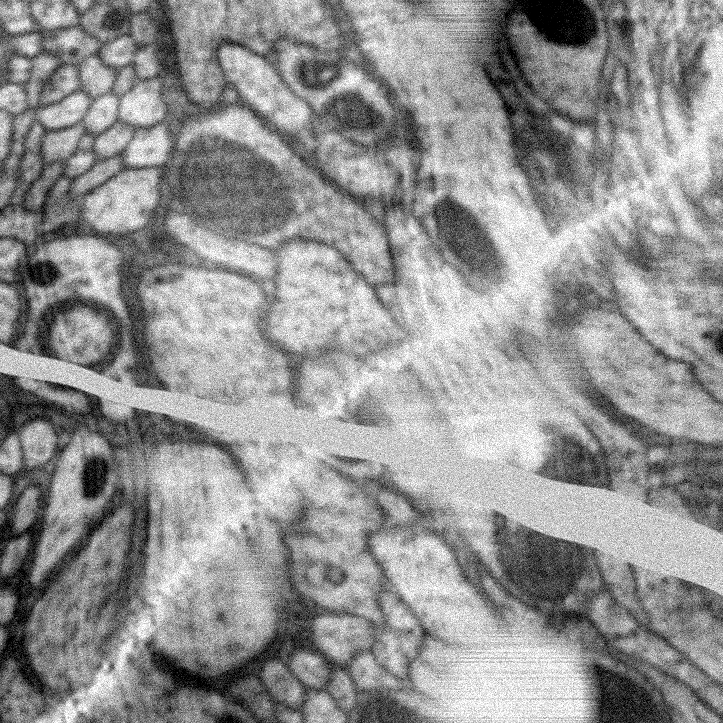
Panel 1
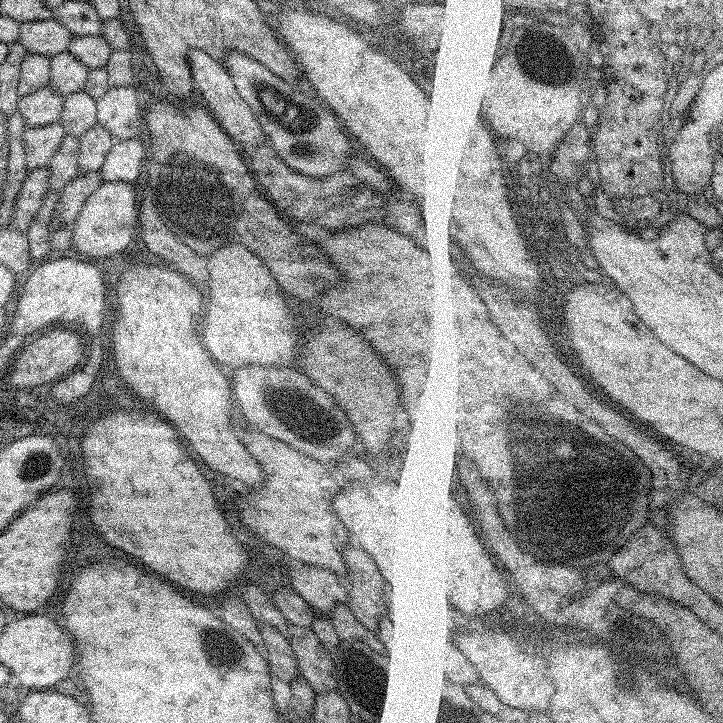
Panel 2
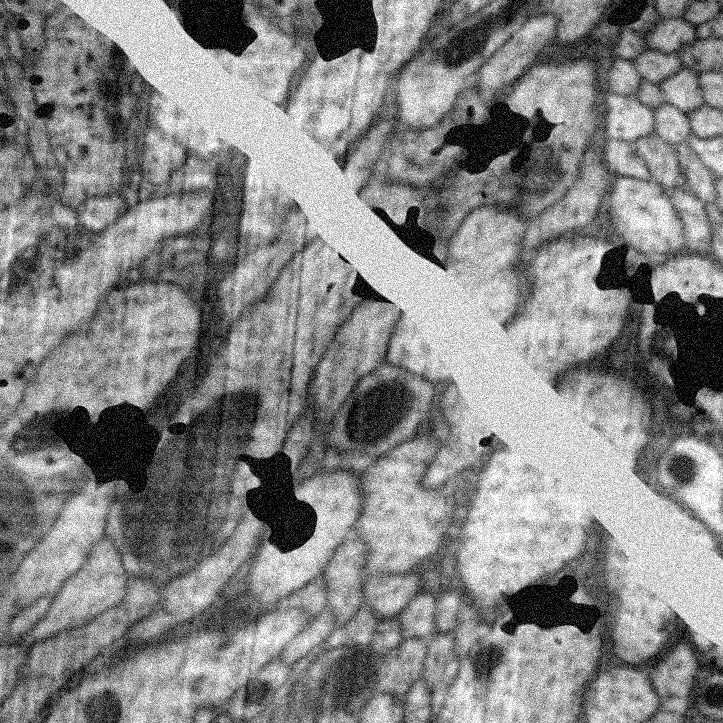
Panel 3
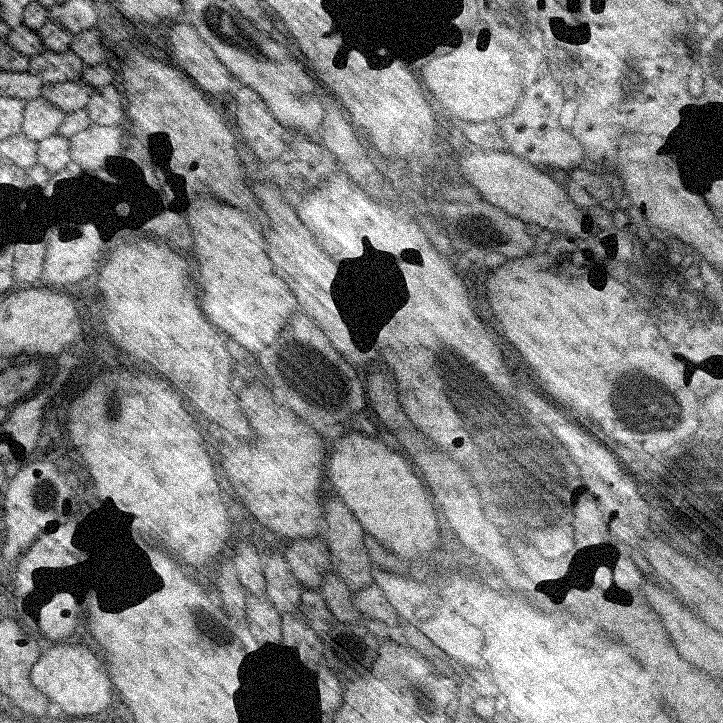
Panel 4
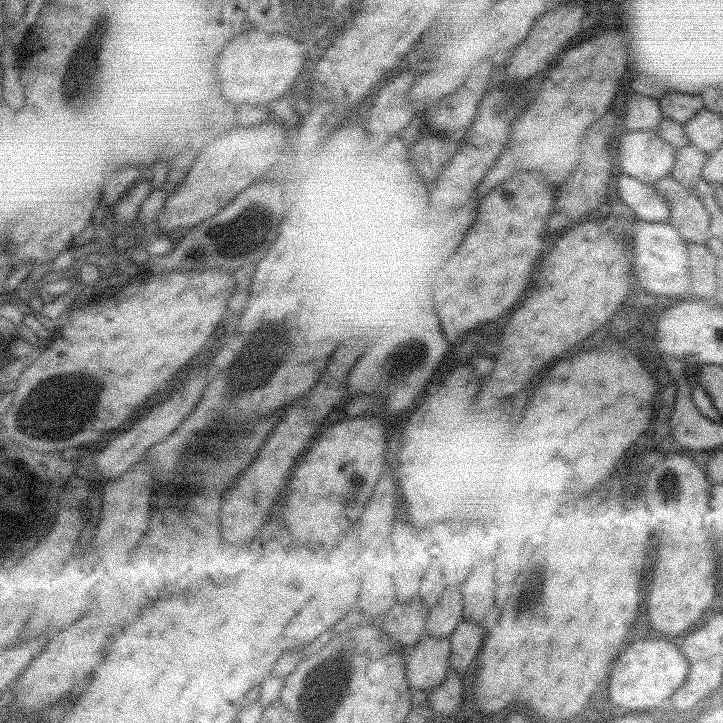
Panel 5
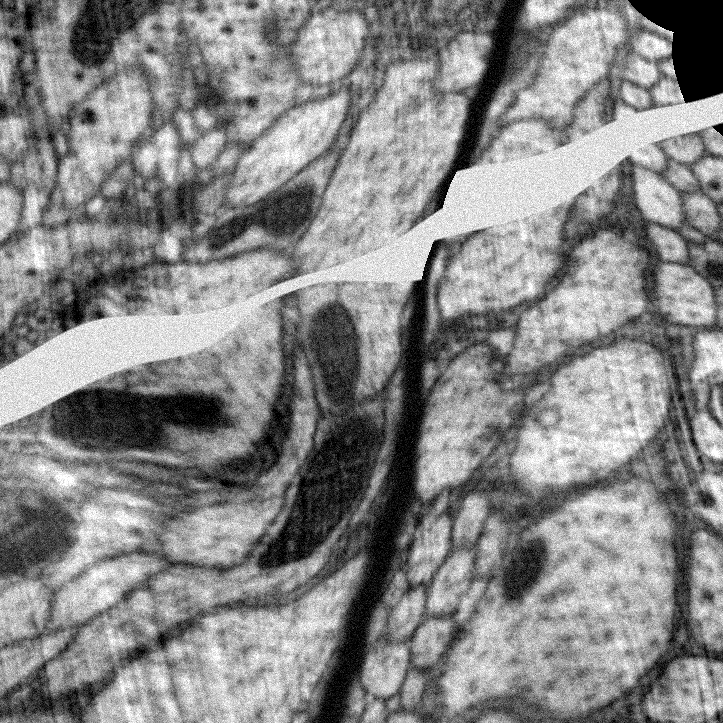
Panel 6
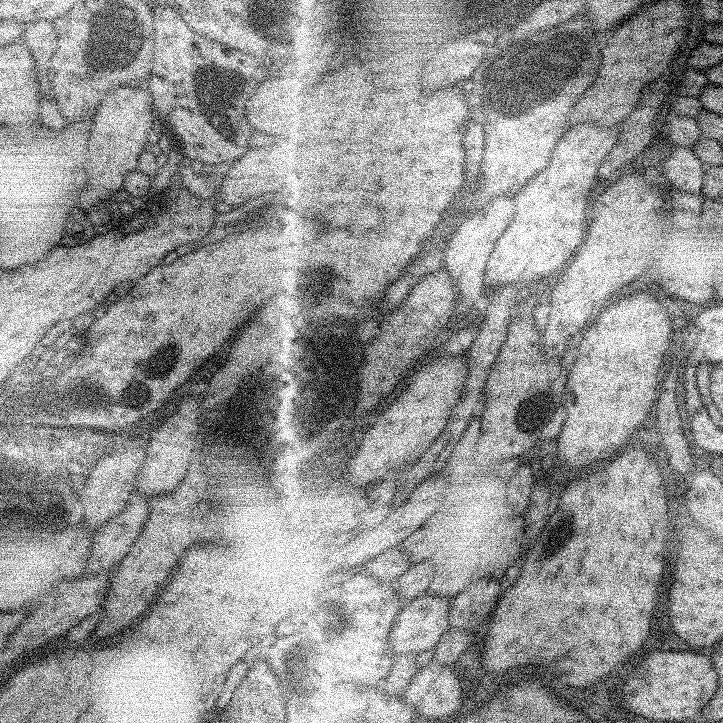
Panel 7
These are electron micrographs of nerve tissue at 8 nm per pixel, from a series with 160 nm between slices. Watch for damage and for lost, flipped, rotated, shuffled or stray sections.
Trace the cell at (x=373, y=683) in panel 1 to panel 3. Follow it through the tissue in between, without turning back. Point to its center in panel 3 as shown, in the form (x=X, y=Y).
(x=358, y=631)

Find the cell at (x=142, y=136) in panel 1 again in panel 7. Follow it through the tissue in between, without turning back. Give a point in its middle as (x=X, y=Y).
(x=687, y=209)

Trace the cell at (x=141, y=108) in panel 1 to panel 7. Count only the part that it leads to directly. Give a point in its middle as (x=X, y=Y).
(x=680, y=165)

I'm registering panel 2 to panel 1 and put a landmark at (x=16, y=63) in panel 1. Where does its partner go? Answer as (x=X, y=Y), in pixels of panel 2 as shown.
(x=3, y=48)

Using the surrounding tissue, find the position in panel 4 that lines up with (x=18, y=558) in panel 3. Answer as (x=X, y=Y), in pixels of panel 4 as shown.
(x=689, y=542)

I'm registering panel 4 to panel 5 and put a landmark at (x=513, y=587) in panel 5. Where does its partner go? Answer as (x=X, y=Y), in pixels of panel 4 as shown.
(x=213, y=596)

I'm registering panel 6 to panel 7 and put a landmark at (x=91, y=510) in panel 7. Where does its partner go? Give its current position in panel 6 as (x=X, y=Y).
(x=100, y=535)

